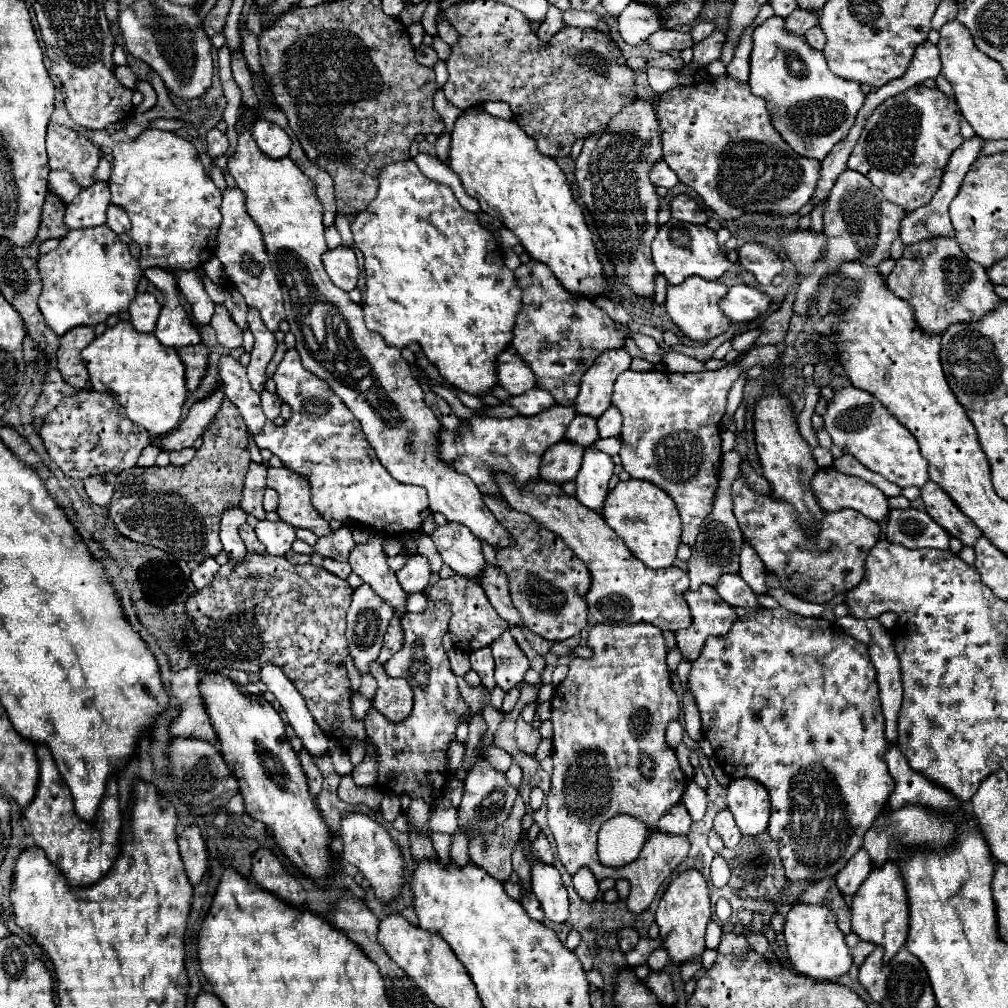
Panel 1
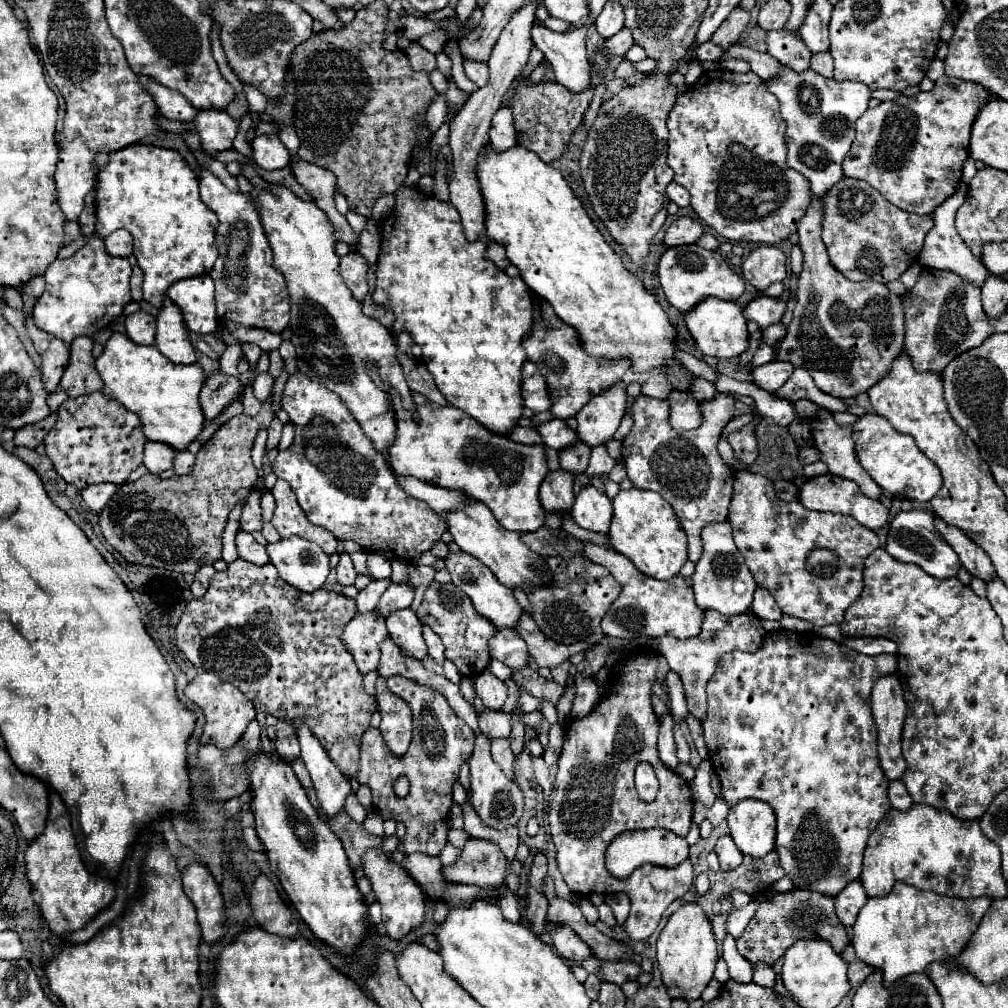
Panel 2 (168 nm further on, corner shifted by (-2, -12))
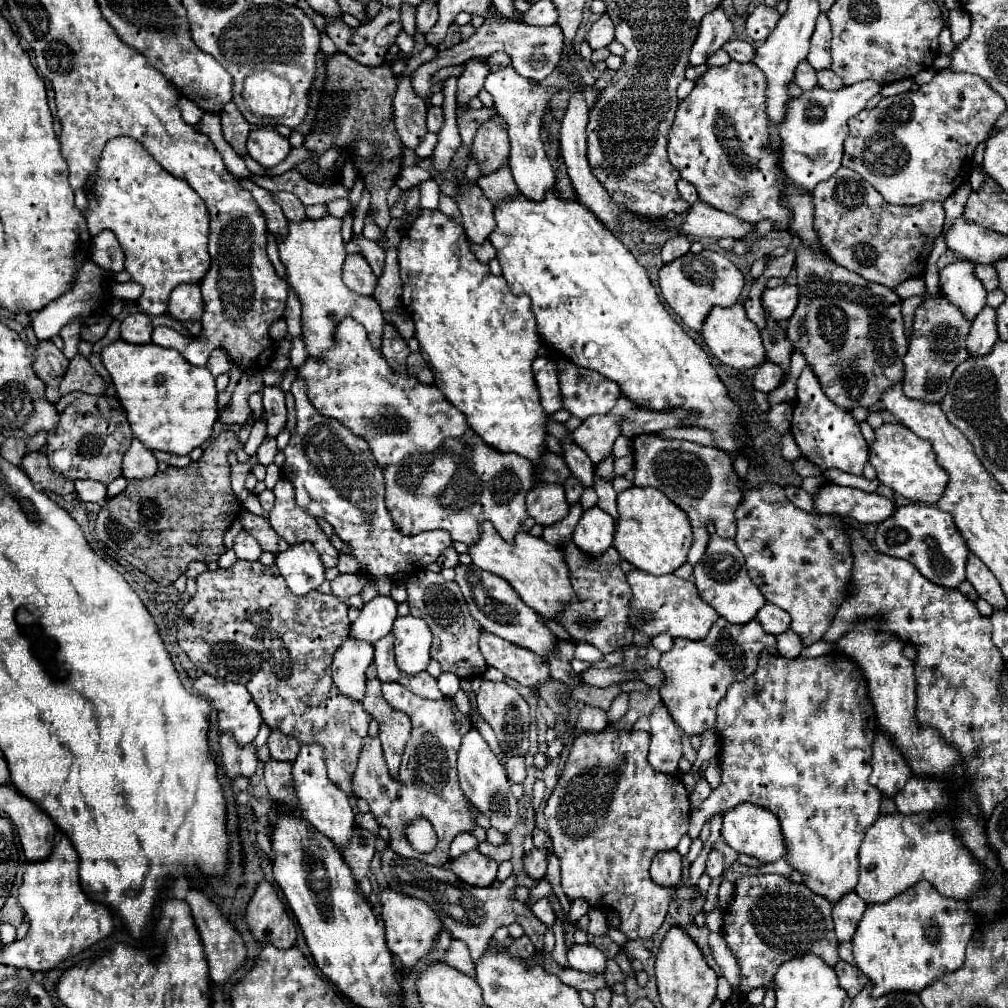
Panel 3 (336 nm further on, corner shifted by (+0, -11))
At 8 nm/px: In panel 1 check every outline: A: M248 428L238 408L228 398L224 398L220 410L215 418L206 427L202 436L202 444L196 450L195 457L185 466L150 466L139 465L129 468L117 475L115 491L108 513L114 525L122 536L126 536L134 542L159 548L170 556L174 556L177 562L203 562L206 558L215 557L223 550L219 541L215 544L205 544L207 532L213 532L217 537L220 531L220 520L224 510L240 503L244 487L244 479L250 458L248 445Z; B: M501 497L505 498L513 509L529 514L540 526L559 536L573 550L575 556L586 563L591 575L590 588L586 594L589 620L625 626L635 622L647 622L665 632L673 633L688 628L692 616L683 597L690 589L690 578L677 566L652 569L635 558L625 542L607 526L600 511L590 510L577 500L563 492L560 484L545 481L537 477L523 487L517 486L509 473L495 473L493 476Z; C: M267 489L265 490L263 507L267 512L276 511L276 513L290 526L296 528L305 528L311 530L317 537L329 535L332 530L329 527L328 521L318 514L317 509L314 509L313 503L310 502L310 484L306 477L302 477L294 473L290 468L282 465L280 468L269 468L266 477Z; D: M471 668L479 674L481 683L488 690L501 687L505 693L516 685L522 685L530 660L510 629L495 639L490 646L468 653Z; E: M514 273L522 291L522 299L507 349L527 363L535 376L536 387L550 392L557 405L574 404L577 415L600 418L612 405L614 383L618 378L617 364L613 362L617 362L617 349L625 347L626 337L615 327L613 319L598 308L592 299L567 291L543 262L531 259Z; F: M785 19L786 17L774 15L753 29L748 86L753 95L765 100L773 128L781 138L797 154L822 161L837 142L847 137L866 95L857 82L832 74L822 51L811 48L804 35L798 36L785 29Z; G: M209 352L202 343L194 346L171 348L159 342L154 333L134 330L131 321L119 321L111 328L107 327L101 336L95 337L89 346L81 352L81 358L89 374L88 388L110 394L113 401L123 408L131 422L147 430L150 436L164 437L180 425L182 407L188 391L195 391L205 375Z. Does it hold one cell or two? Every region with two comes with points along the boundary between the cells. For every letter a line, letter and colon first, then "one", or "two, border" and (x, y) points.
A: one
B: one
C: two, border (268, 487), (273, 488), (278, 493), (276, 511)
D: two, border (490, 646), (493, 659), (493, 677), (496, 684)
E: two, border (616, 349), (604, 350), (582, 374), (574, 403)
F: one
G: two, border (176, 349), (175, 352), (184, 365), (184, 380), (188, 390)

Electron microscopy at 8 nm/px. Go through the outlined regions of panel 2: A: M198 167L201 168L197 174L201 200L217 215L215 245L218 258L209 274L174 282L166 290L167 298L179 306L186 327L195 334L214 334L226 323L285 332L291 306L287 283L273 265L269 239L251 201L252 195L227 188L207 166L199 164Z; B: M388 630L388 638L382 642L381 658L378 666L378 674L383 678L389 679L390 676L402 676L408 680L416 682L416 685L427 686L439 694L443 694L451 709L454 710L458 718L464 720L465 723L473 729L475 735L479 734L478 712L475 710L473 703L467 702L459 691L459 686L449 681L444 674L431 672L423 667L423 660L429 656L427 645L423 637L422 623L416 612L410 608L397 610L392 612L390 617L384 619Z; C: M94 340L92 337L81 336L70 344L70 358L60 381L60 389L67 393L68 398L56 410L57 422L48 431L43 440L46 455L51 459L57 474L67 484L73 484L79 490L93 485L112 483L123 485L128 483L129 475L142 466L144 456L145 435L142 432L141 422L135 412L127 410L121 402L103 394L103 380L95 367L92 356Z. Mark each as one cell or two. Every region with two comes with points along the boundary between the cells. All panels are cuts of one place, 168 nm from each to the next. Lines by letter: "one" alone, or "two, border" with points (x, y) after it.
A: two, border (209, 274), (213, 283), (215, 313), (221, 323)
B: two, border (388, 637), (404, 654), (416, 659), (420, 663)
C: two, border (101, 391), (96, 390), (68, 398)

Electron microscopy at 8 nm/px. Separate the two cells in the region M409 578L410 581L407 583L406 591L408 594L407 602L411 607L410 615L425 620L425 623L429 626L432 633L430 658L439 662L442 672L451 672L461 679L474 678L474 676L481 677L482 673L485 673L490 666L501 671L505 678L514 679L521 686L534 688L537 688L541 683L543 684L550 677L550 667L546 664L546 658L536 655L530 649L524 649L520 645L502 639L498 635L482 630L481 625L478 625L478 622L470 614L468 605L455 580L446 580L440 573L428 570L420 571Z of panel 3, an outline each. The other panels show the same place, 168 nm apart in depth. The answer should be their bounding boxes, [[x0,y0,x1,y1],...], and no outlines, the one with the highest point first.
[[407,571,488,678],[479,630,550,688]]

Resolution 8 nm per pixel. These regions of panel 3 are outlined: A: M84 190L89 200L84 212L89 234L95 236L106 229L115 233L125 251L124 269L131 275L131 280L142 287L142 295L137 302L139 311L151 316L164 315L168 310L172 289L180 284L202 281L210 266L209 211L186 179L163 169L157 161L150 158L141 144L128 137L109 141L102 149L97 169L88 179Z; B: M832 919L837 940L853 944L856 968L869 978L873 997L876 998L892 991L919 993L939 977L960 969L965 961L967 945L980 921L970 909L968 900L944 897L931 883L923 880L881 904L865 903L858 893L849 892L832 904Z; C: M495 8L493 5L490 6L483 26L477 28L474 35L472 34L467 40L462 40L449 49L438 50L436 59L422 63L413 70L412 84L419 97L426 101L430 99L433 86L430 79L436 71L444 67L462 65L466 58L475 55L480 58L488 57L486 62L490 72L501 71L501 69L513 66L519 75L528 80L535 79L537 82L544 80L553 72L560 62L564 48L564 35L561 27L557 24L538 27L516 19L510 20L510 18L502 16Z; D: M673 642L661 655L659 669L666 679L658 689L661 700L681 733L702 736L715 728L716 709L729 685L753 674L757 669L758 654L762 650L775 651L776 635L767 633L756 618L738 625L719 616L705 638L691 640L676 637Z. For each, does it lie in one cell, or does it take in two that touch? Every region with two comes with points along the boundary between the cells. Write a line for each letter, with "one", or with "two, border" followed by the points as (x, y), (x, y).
A: one
B: two, border (868, 904), (858, 921), (851, 941)
C: two, border (487, 56), (497, 50), (503, 50), (510, 58), (512, 65)
D: one

